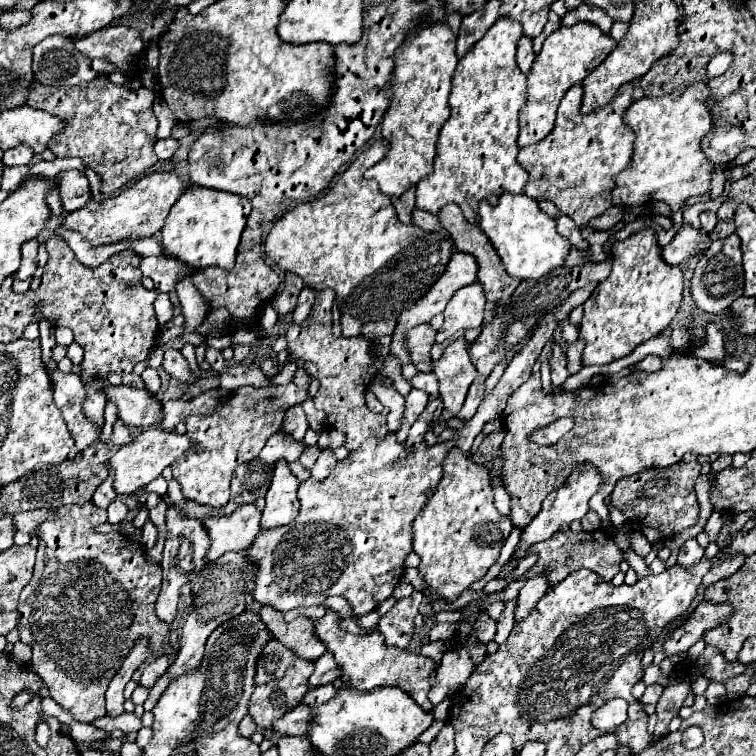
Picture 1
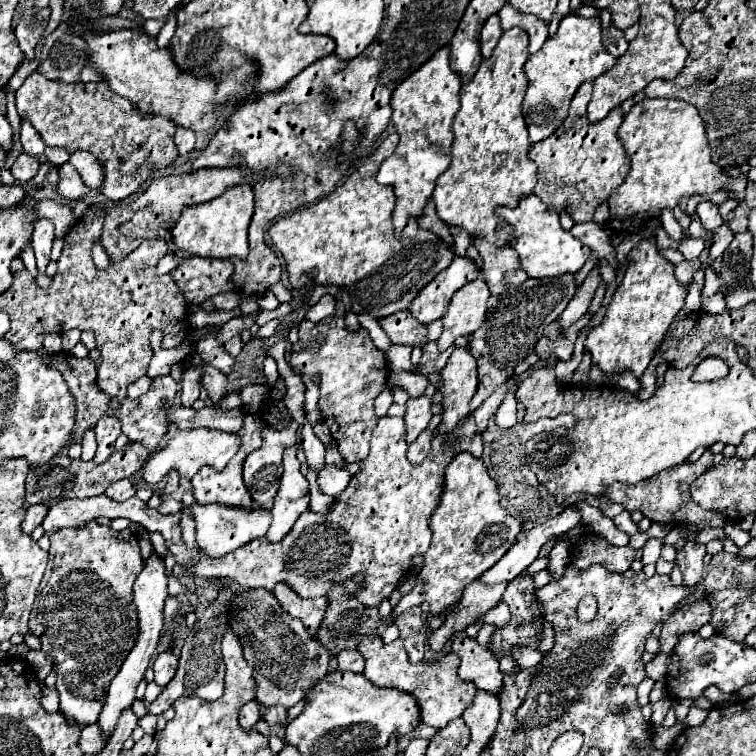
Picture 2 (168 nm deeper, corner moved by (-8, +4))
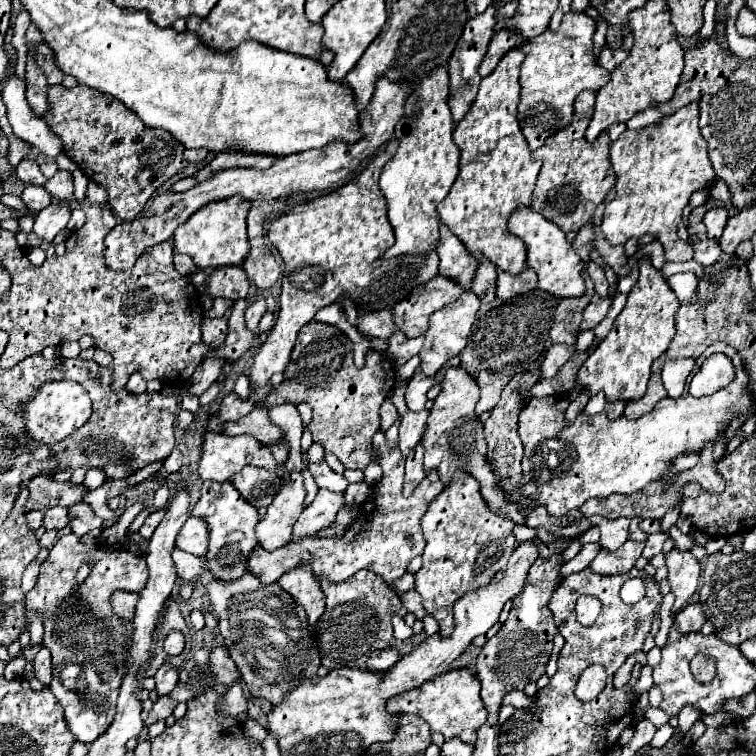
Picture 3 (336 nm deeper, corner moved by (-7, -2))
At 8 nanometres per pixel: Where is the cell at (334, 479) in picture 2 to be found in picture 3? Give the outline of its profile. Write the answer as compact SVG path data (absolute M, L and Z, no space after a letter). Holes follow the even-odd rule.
M319 490L311 506L303 510L299 520L293 526L291 540L297 542L307 536L315 536L319 530L325 530L335 522L335 514L343 508L343 494L333 494L329 490Z

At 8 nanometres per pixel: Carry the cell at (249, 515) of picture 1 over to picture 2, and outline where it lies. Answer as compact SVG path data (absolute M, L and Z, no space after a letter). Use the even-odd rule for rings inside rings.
M194 504L192 516L196 520L196 544L210 558L222 558L228 552L240 548L242 544L248 544L250 540L264 536L272 520L270 510L264 510L258 506L236 508L236 506L224 506L224 504L208 504L208 506Z

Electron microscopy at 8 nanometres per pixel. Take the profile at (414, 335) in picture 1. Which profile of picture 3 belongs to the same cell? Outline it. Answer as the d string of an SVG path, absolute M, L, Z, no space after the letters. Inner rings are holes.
M379 310L379 312L371 312L371 314L361 314L359 312L357 330L361 334L387 340L393 332L397 332L397 326L393 324L391 310Z

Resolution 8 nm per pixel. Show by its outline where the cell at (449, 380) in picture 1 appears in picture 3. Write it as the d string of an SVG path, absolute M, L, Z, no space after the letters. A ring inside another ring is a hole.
M449 368L445 374L445 380L441 382L441 392L435 398L435 406L431 408L431 414L427 418L427 430L421 438L421 444L425 448L425 472L437 470L441 476L441 482L447 486L447 482L451 482L457 470L465 470L477 482L481 482L481 494L485 502L495 510L495 514L509 518L515 524L525 524L527 510L523 510L521 504L507 500L505 492L499 488L497 478L489 468L489 462L485 456L487 442L483 434L483 422L475 414L477 400L479 400L477 382L463 368Z

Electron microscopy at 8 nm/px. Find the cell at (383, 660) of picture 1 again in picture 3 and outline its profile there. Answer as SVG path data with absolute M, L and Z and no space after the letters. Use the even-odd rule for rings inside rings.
M461 668L461 670L447 672L443 676L437 676L415 690L389 698L387 712L389 714L397 714L397 712L417 714L431 726L433 732L441 732L445 736L445 740L461 738L467 744L475 744L479 726L483 726L487 722L487 710L483 706L479 690L481 690L479 680L467 668Z

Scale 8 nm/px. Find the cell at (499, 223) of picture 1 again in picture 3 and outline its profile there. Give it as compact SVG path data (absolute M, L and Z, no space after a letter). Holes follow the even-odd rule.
M527 206L517 208L509 218L509 232L519 236L527 244L527 266L539 276L539 288L557 298L579 298L585 294L583 282L583 260L567 242L565 232L561 232L553 222L547 222L539 212Z

